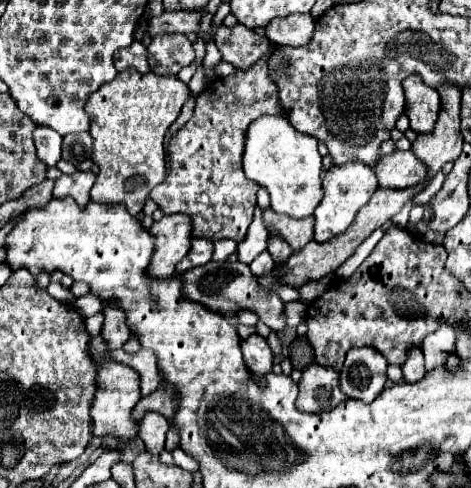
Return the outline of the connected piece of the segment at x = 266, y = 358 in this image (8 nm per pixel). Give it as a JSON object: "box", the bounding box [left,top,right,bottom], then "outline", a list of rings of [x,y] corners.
{"box":[242,334,274,384],"outline":[[[252,334],[248,340],[242,342],[242,354],[244,354],[244,362],[246,362],[246,368],[250,370],[250,374],[256,380],[260,380],[260,384],[266,384],[266,382],[262,382],[262,378],[266,378],[266,374],[272,372],[272,364],[274,364],[274,354],[272,354],[266,338],[260,338],[260,336]]]}

